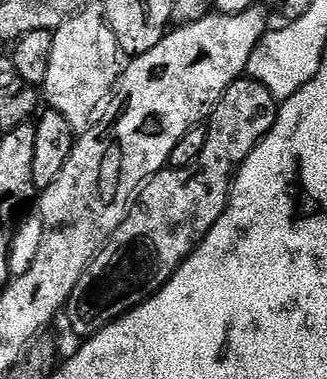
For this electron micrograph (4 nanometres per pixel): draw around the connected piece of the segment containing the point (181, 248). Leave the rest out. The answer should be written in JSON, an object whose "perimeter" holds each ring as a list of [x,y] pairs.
{"perimeter":[[[240,78],[232,82],[206,121],[207,137],[205,150],[201,150],[201,158],[184,168],[168,166],[151,177],[134,197],[121,226],[117,226],[117,230],[96,254],[91,265],[81,274],[73,294],[65,305],[67,324],[79,338],[90,338],[105,330],[105,326],[121,319],[137,305],[144,304],[150,296],[155,296],[161,291],[165,282],[169,282],[171,275],[207,237],[217,218],[221,218],[227,199],[231,197],[231,184],[235,180],[235,175],[241,170],[245,158],[249,158],[249,154],[253,154],[253,150],[266,138],[269,130],[273,130],[273,122],[278,113],[279,104],[275,96],[269,94],[269,90],[261,86],[261,82],[250,78]]]}

